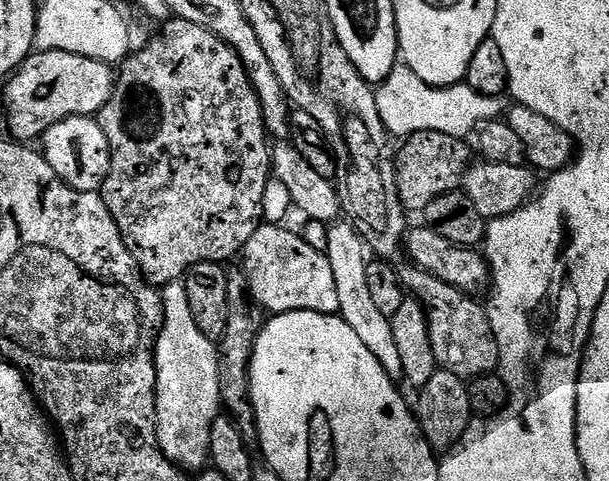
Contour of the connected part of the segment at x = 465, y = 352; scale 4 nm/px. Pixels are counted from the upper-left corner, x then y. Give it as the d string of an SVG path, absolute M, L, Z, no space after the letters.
M414 265L406 266L398 268L399 280L418 299L423 312L427 314L429 341L433 345L436 364L464 381L492 374L499 366L499 350L493 325L489 325L486 306L482 302L478 303L478 298L441 281L433 273Z

